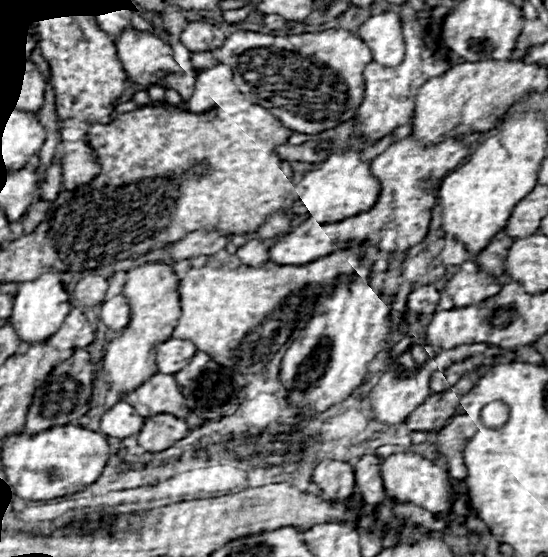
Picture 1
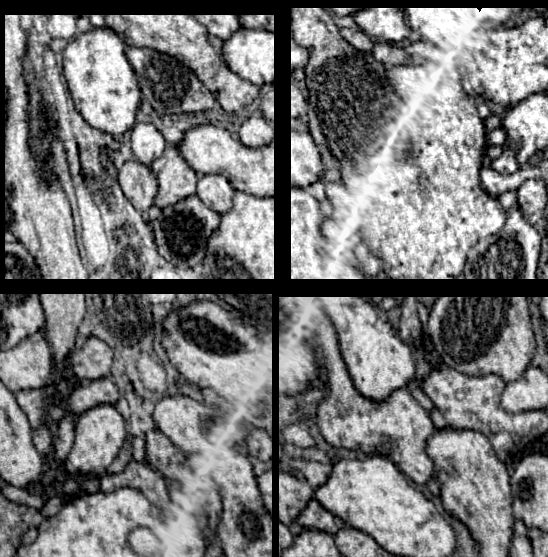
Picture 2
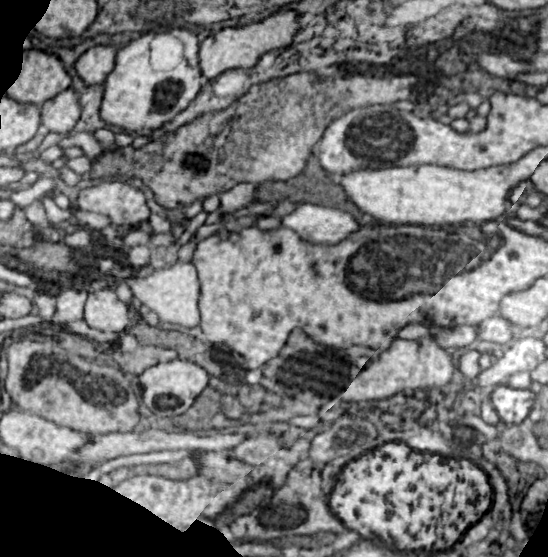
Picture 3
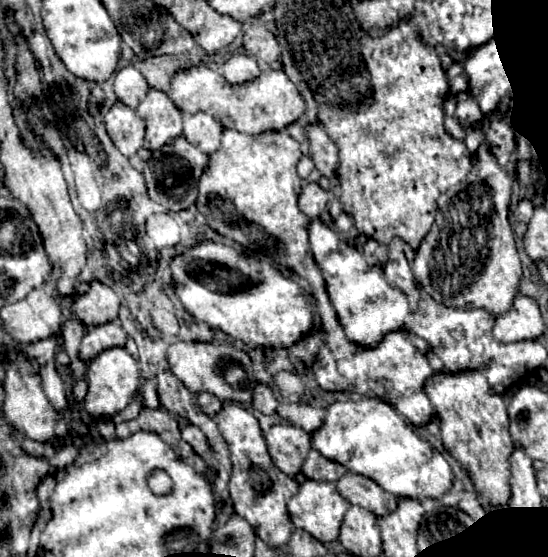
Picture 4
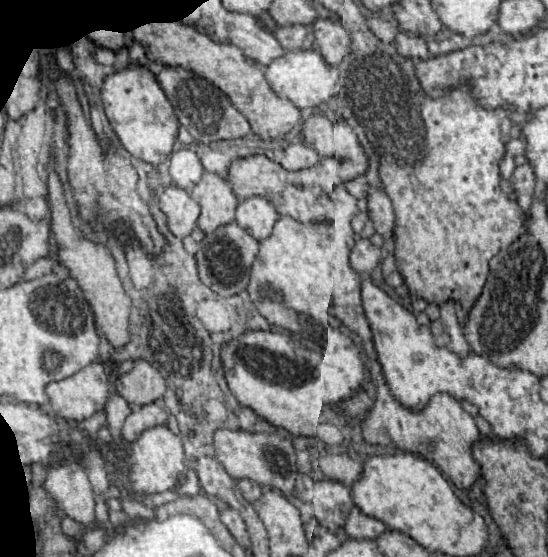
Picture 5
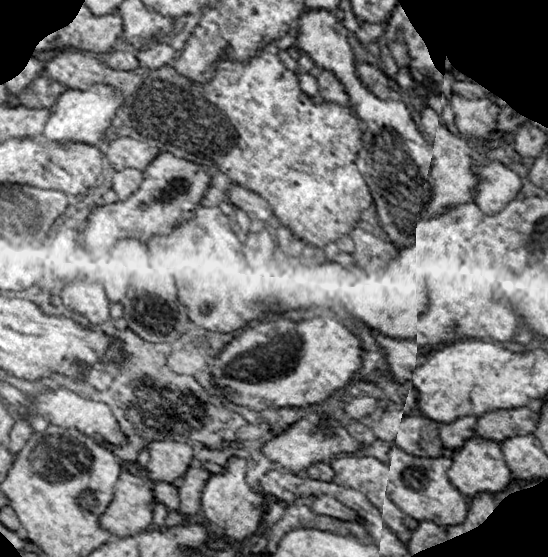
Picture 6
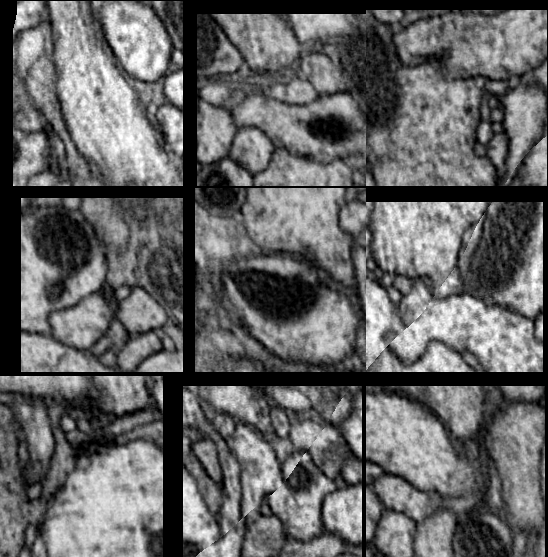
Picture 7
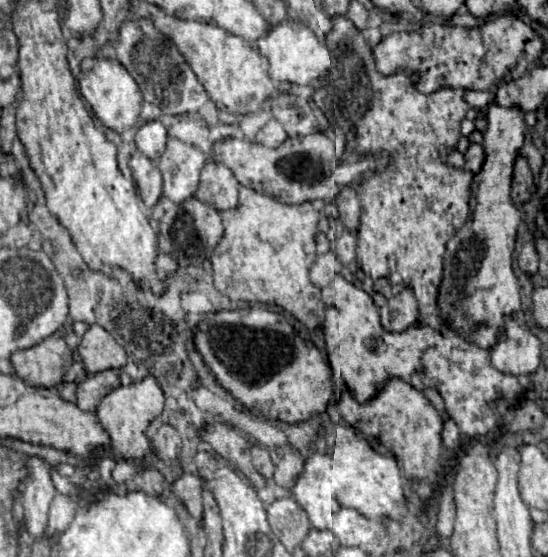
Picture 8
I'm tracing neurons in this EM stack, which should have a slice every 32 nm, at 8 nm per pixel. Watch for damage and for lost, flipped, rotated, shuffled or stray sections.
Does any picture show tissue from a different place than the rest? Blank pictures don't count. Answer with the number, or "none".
3

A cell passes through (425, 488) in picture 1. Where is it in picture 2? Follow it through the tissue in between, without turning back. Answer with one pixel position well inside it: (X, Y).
(100, 432)

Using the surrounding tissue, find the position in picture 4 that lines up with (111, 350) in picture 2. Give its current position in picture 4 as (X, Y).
(117, 295)

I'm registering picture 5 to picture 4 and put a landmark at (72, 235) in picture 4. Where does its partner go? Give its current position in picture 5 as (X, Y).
(121, 314)

